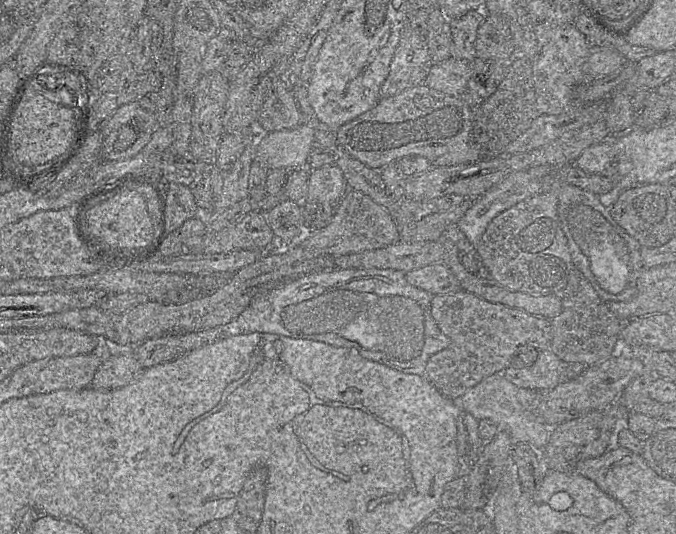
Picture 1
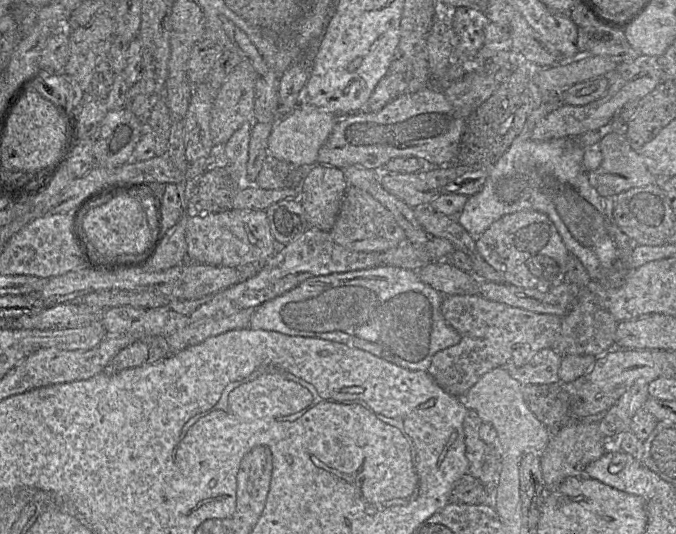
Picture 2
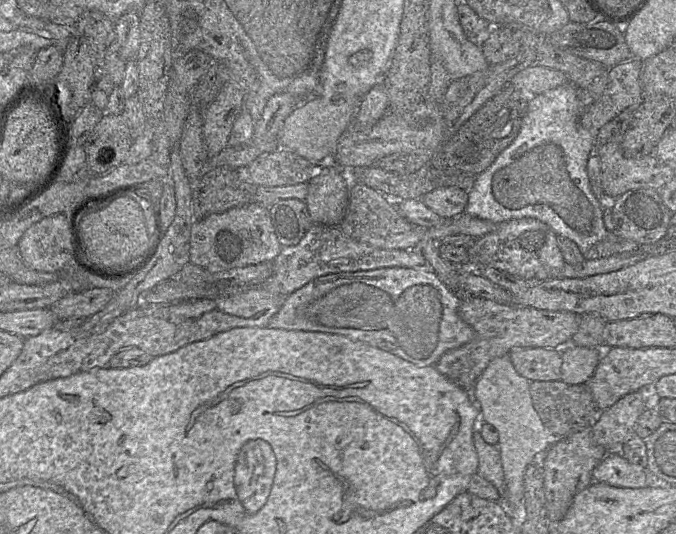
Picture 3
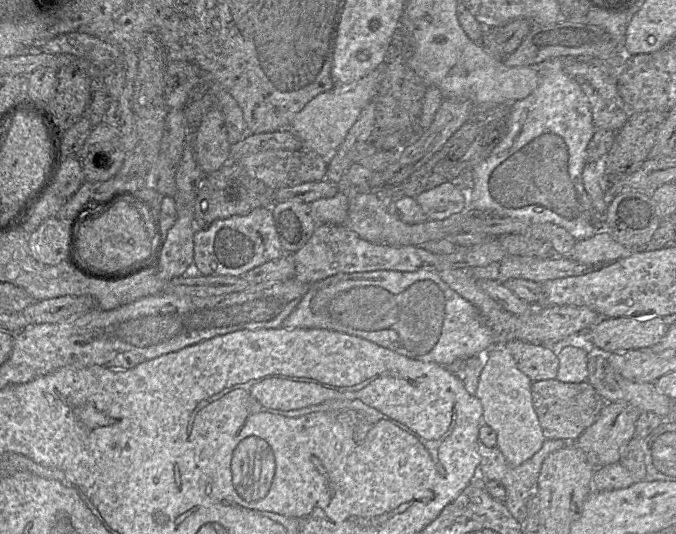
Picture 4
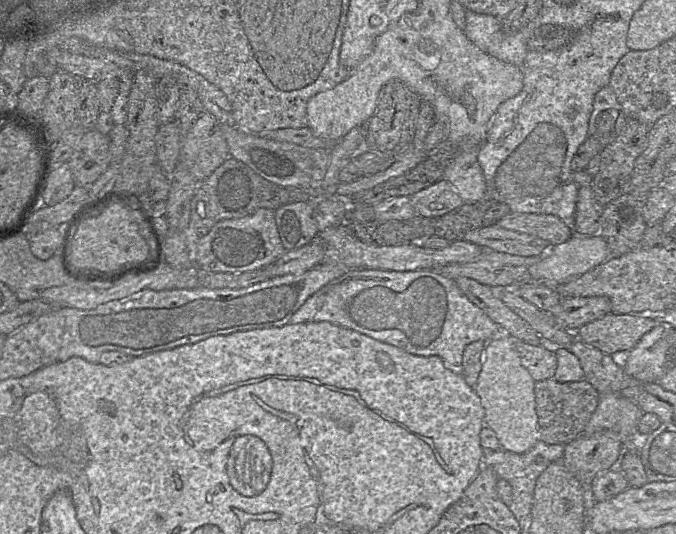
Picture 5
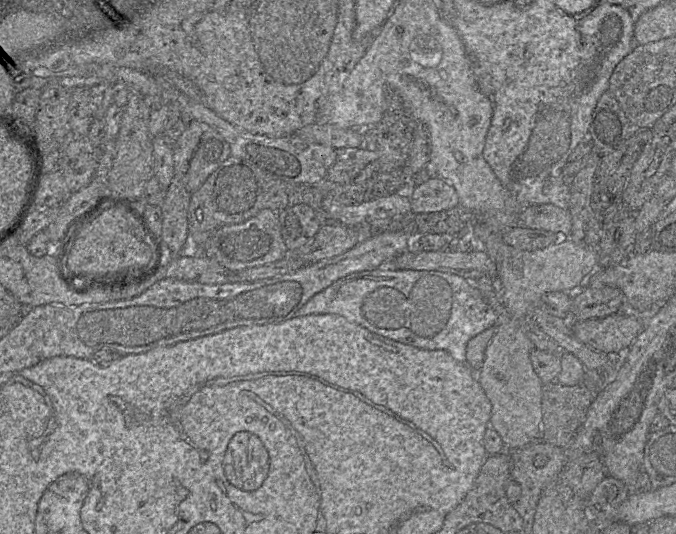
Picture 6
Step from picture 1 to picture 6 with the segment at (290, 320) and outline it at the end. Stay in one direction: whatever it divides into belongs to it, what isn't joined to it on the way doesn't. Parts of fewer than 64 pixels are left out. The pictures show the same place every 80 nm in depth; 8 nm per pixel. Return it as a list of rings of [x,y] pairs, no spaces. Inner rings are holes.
[[[378,267],[373,270],[366,270],[362,272],[357,272],[345,276],[343,278],[338,279],[333,282],[324,290],[315,294],[312,298],[310,298],[296,313],[296,316],[303,317],[311,314],[335,314],[344,317],[350,322],[356,323],[370,332],[380,335],[382,337],[414,346],[419,349],[424,350],[444,350],[457,362],[461,364],[465,364],[466,361],[466,344],[467,342],[476,336],[477,334],[483,332],[484,330],[495,327],[498,322],[498,317],[496,312],[492,309],[492,307],[482,298],[480,292],[472,285],[467,279],[463,277],[444,273],[439,271],[420,271],[420,270],[400,270],[400,269],[390,269],[388,267]]]

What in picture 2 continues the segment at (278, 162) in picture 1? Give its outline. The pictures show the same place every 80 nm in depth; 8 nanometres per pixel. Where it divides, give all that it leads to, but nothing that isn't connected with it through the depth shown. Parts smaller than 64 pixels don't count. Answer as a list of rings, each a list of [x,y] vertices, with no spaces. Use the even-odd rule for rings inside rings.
[[[302,103],[274,123],[268,140],[269,155],[299,167],[317,163],[318,152],[327,141],[338,119],[337,115],[323,108]]]

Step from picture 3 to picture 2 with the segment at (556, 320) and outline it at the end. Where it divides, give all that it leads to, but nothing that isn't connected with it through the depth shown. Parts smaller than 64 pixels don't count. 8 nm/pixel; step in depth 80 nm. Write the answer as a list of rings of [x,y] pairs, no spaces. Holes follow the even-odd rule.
[[[479,295],[446,296],[441,304],[441,313],[461,339],[456,345],[437,352],[427,372],[445,392],[458,398],[462,398],[485,373],[504,367],[516,347],[529,345],[535,352],[552,348],[562,319],[557,315],[512,307]]]

